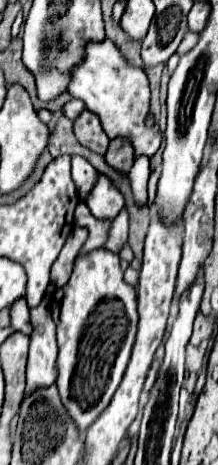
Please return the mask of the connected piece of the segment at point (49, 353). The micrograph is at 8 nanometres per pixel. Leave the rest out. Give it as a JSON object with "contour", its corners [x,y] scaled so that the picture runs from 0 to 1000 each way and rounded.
{"contour":[[[211,634],[183,656],[138,665],[138,695],[156,708],[138,720],[138,759],[128,759],[128,789],[119,789],[119,811],[128,811],[119,845],[138,845],[147,837],[174,837],[174,832],[202,832],[202,828],[239,828],[257,819],[257,759],[266,759],[257,695],[229,677],[220,656],[229,656],[229,639]]]}

